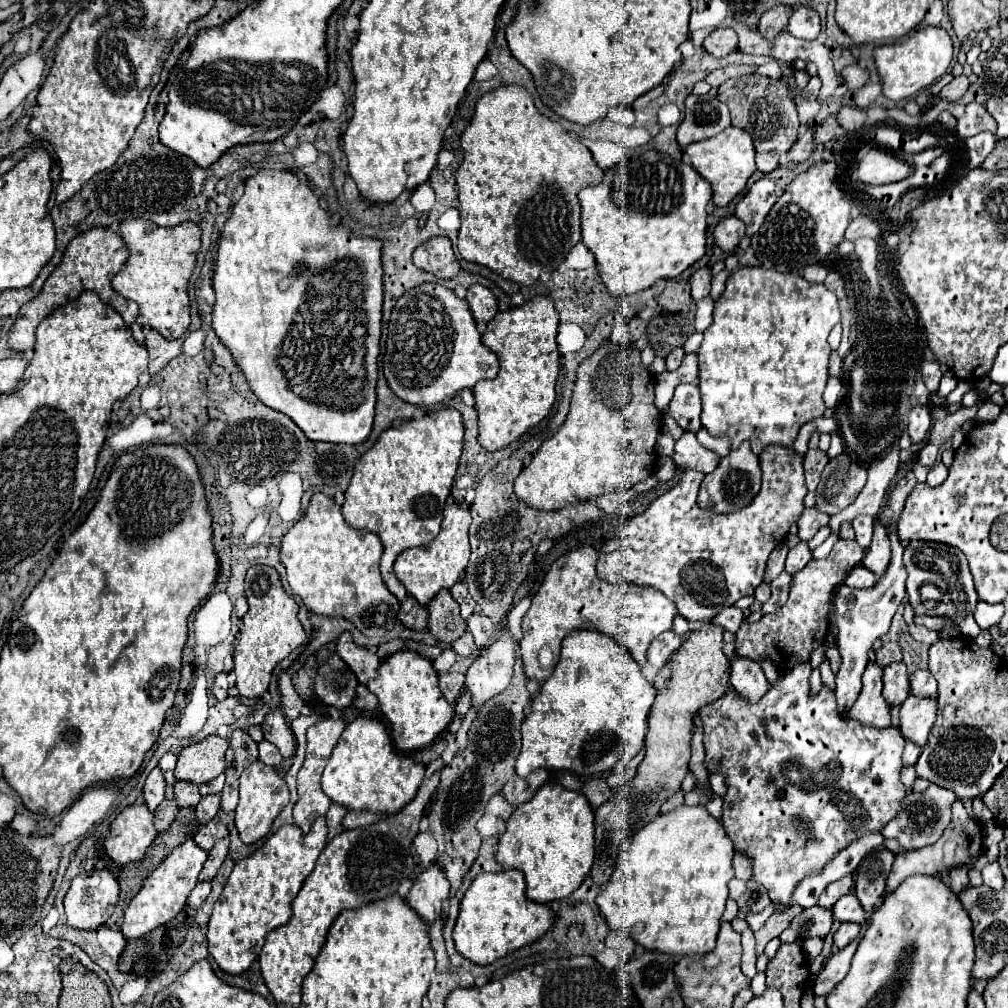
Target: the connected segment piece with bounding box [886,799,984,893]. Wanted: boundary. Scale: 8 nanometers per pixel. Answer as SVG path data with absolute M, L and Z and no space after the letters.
M960 799L954 801L952 805L952 821L948 825L948 829L944 829L940 841L936 841L934 845L928 845L924 849L916 849L916 851L900 851L896 855L896 861L892 865L892 871L888 875L888 887L886 887L886 893L894 891L906 877L910 875L916 875L916 873L924 873L924 875L938 875L942 871L948 871L952 867L958 867L958 865L972 865L972 861L978 859L978 855L982 853L982 841L984 841L984 835L982 835L982 827L980 823L970 817L962 805Z

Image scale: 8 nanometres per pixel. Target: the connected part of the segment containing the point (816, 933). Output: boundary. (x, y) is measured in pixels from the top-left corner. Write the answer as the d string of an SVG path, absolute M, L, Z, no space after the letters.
M814 905L812 909L802 909L802 913L792 919L792 925L780 935L780 939L782 943L796 943L796 939L826 937L832 921L832 909L822 909L818 905Z

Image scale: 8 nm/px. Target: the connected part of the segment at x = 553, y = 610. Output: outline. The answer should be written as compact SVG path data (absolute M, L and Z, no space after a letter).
M590 545L580 547L576 551L570 551L562 555L546 573L538 593L532 597L532 607L522 619L522 641L520 641L520 655L524 661L524 671L530 679L536 679L538 683L544 683L560 657L560 643L562 639L572 631L572 629L594 629L600 633L606 633L614 637L622 649L632 655L638 665L646 663L646 649L656 639L660 633L668 631L672 627L676 613L676 605L664 597L658 589L644 589L644 585L632 585L632 583L606 583L596 575L596 561L598 561L598 551Z

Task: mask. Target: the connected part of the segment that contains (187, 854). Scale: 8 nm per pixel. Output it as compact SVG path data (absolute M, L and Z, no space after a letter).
M186 839L182 845L178 845L154 871L152 875L144 881L142 889L134 895L130 905L124 911L124 921L122 921L122 933L126 939L132 937L142 937L156 929L162 923L168 923L174 919L184 907L190 891L198 883L198 873L202 871L204 861L208 859L208 853L200 849L192 839Z

